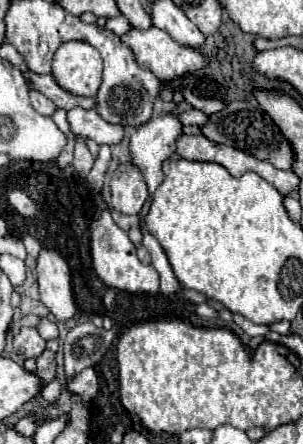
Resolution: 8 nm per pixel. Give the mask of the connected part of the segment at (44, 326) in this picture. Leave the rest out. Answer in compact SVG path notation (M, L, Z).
M48 318L40 320L38 332L40 332L40 336L42 336L44 340L52 340L52 338L58 338L58 328L56 328L56 324L54 324L52 320L48 320Z

